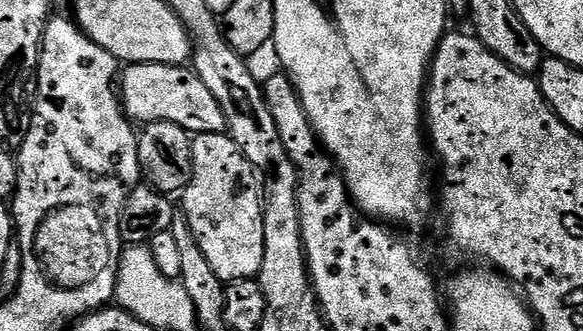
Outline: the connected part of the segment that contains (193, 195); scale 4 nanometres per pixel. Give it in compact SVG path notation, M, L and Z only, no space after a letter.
M197 134L192 140L192 178L182 191L183 217L188 220L202 256L225 284L256 278L262 268L262 190L238 144L223 134Z

